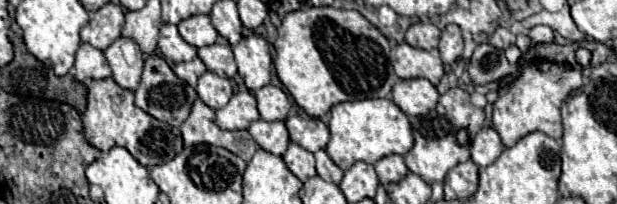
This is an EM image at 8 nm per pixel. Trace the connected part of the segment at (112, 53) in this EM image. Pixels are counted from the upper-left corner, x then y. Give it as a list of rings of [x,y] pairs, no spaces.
[[[120,37],[108,49],[104,49],[104,57],[112,67],[112,79],[120,87],[136,91],[144,65],[144,55],[136,45],[136,41]]]

